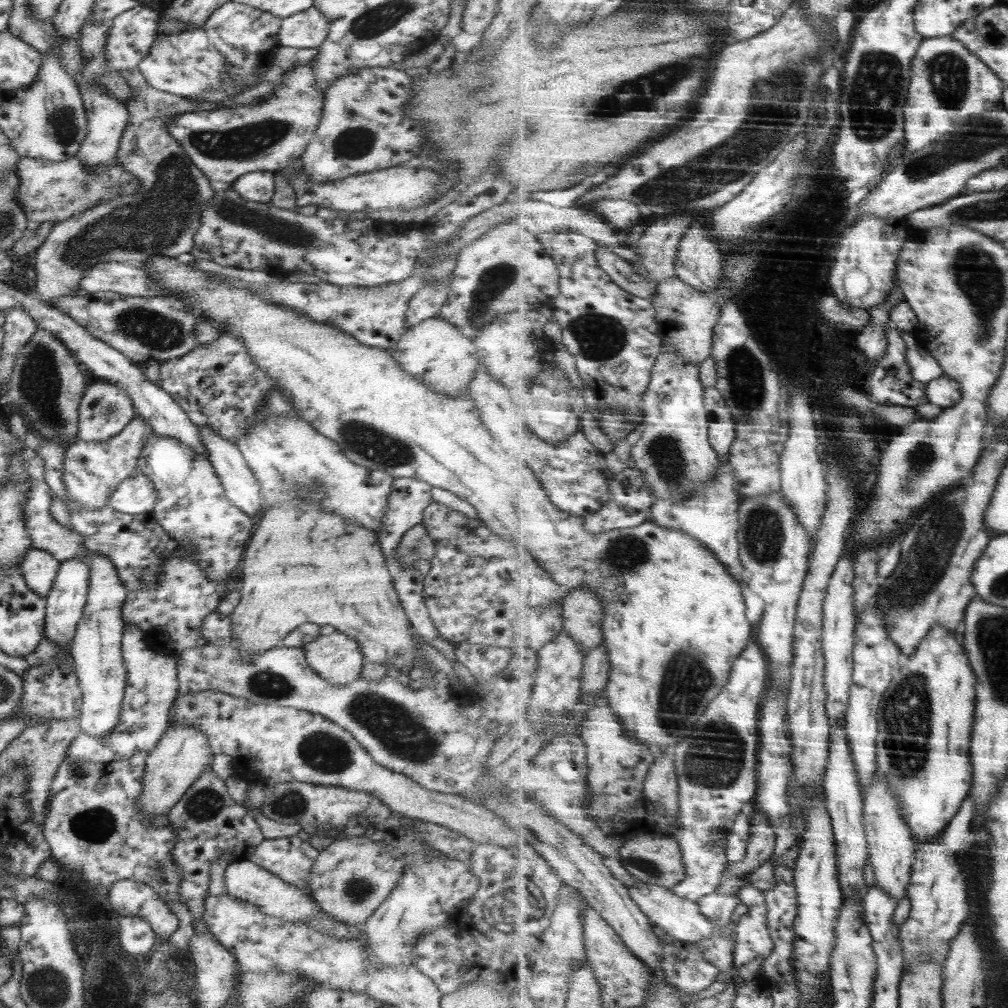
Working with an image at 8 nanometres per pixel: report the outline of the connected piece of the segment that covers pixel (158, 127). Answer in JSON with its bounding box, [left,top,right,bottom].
[32,46,317,308]

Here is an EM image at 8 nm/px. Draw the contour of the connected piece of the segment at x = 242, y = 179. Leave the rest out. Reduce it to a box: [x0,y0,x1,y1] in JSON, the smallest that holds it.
[231,172,276,203]

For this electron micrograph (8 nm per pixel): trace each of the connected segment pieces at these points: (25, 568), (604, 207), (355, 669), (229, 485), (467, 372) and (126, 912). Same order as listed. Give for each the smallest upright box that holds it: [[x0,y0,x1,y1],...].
[[20,546,60,597],[598,198,644,230],[302,632,365,687],[199,428,264,518],[390,316,480,398],[108,879,178,939]]

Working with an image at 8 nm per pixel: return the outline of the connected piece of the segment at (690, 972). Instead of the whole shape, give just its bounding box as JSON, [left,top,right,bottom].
[663,939,725,994]

